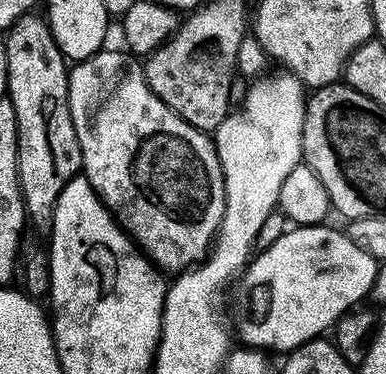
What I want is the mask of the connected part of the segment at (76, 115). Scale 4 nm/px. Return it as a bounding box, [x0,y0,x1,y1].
[66,48,226,272]

